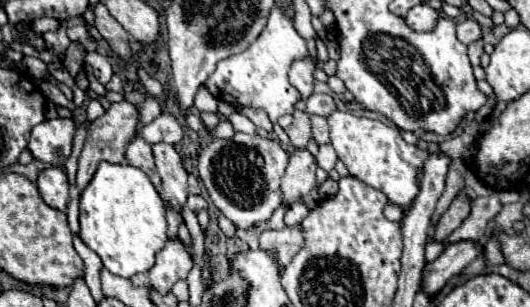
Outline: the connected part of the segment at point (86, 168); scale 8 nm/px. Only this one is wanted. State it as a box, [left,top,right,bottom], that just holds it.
[77,101,139,189]

